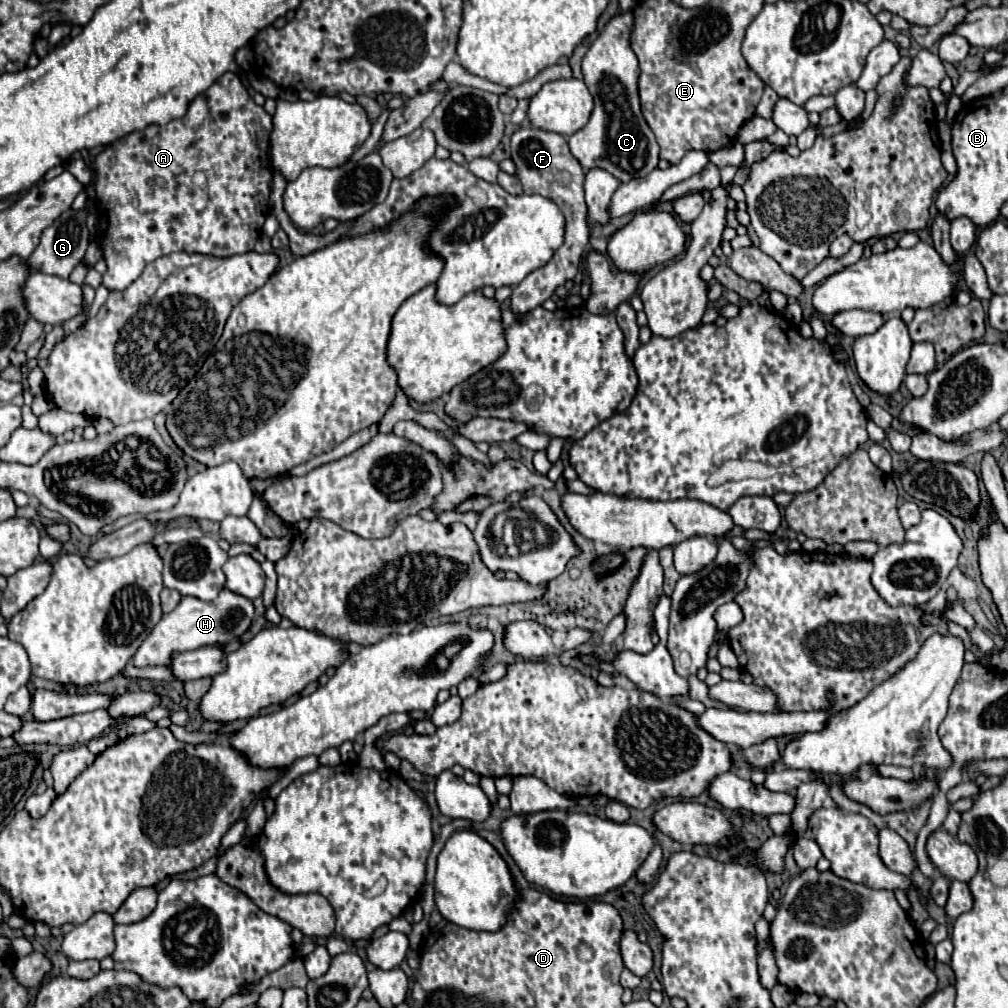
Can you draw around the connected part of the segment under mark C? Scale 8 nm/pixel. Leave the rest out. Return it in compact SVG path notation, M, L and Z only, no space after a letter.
M633 9L613 15L599 37L589 45L581 69L583 81L589 87L595 105L585 129L579 129L569 137L571 153L579 159L583 169L601 167L621 183L629 183L635 177L645 177L659 163L659 145L639 107L639 61L631 49L631 31Z

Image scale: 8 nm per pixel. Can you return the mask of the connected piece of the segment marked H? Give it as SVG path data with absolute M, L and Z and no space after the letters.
M223 589L219 597L211 603L201 601L197 597L183 597L181 603L161 617L161 621L153 627L151 635L143 641L143 645L133 655L131 663L135 667L147 667L147 665L169 665L171 653L183 653L183 651L195 651L205 645L223 645L225 641L239 639L253 621L253 603L237 595L229 589Z

